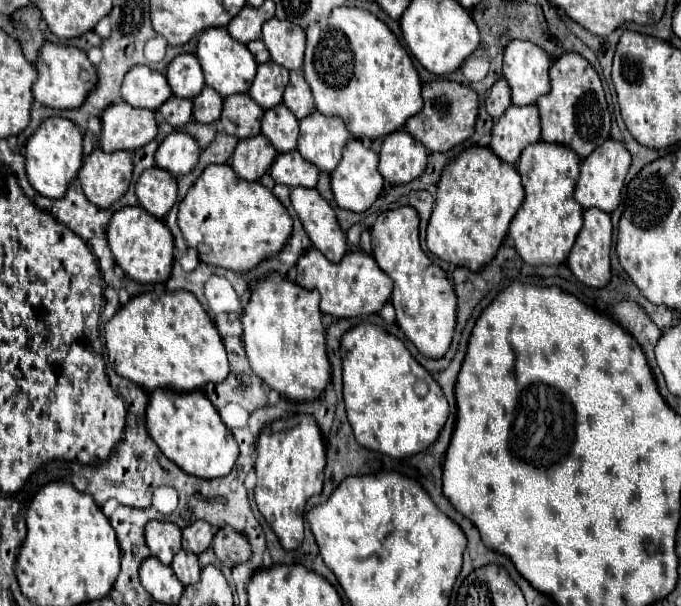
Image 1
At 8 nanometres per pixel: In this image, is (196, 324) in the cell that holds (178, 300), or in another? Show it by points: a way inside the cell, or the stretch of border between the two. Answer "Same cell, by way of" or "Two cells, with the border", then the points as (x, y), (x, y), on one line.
Same cell, by way of (195, 307)

